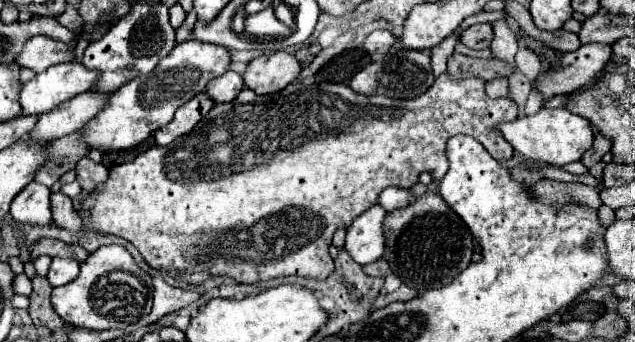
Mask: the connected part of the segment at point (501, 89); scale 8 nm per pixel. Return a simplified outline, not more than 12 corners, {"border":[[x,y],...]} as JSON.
{"border":[[508,78],[486,82],[490,98],[508,96]]}

